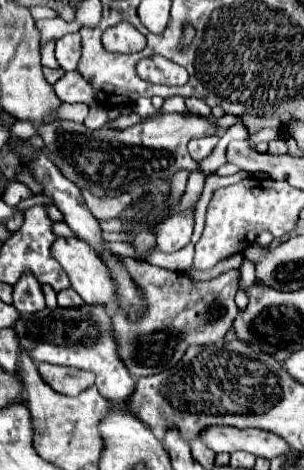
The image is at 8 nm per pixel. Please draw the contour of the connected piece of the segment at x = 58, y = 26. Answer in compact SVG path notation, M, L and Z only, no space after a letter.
M56 17L56 19L38 21L38 29L42 33L42 43L46 43L50 39L60 39L60 37L64 37L68 33L76 33L80 27L76 23L68 23L64 19Z

